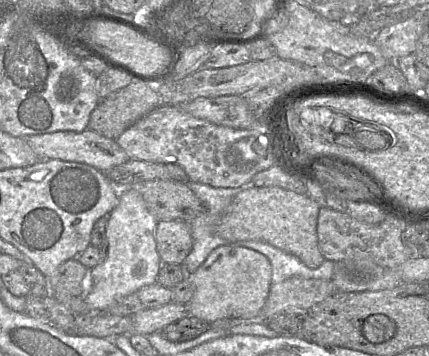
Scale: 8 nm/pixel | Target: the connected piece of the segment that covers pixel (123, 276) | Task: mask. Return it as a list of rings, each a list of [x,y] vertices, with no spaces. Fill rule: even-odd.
[[[130,189],[119,196],[118,205],[111,211],[106,225],[104,238],[100,246],[100,260],[96,266],[88,269],[92,277],[91,290],[83,295],[89,310],[106,312],[106,310],[122,297],[136,293],[139,289],[157,282],[157,275],[162,263],[156,249],[154,237],[158,219],[149,211],[141,194]]]

